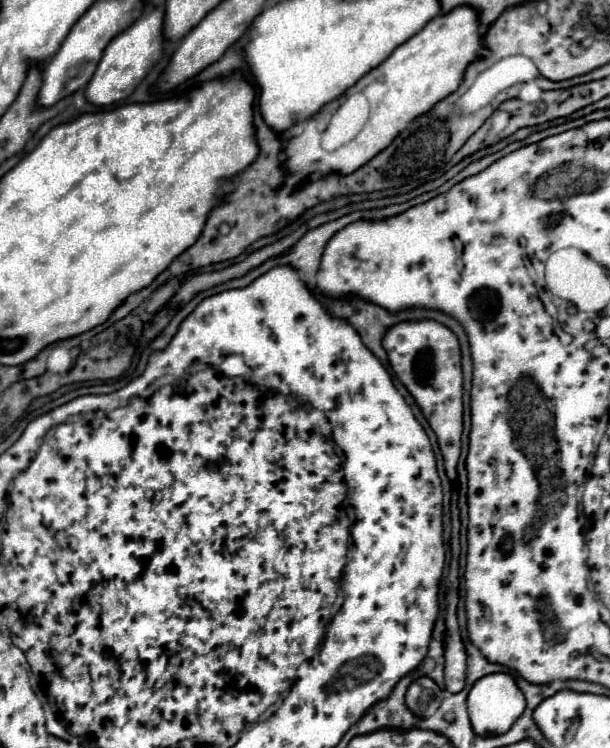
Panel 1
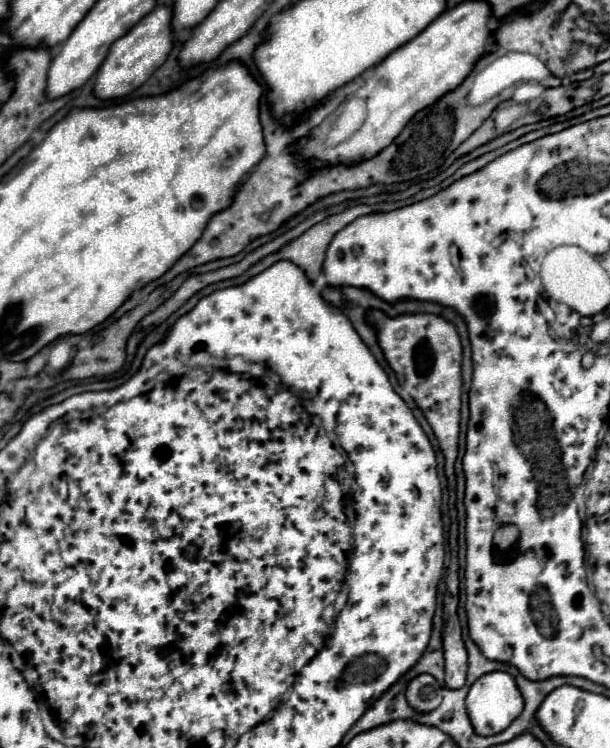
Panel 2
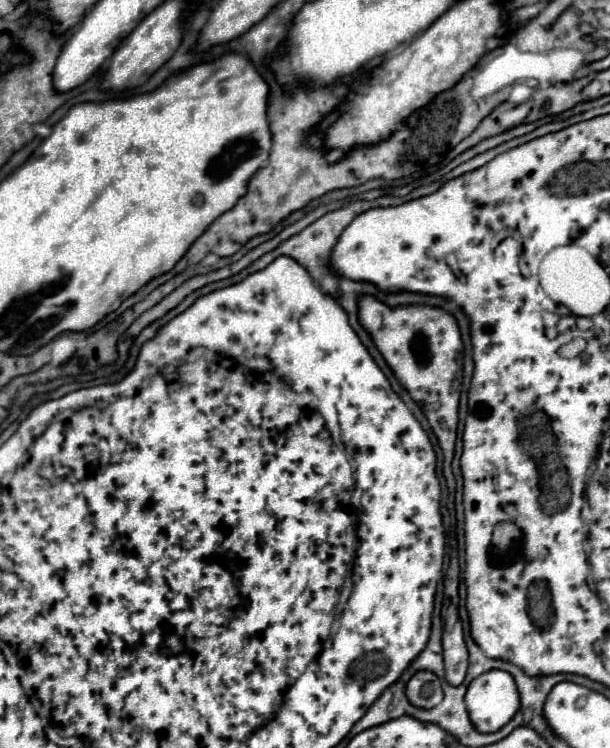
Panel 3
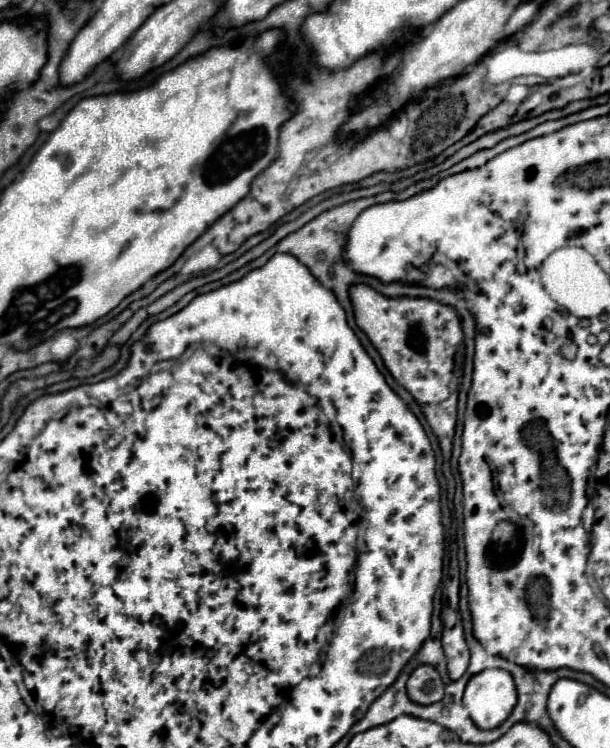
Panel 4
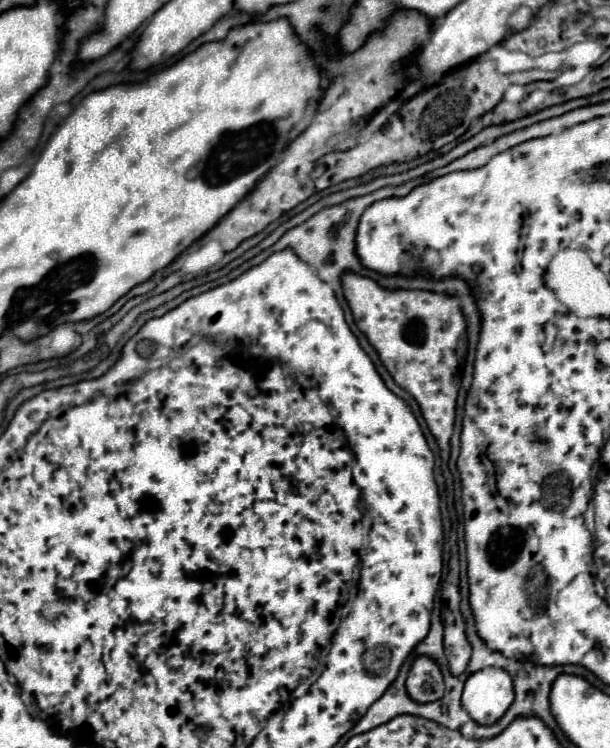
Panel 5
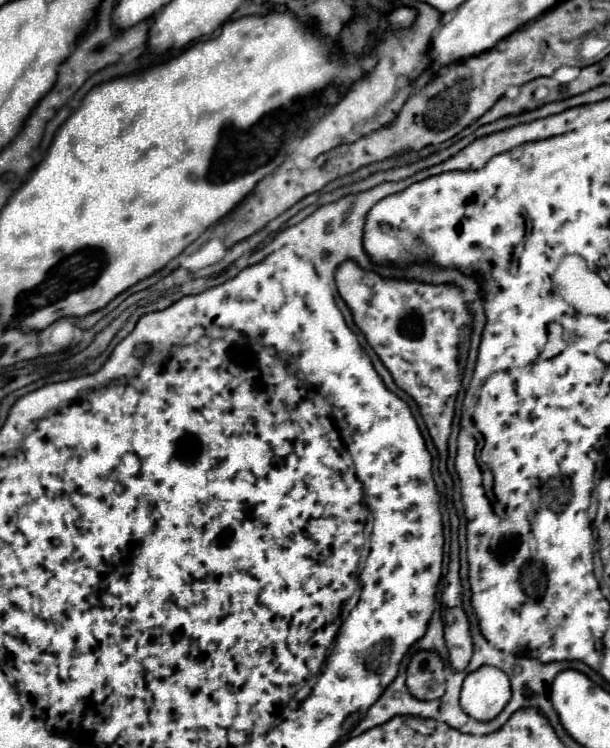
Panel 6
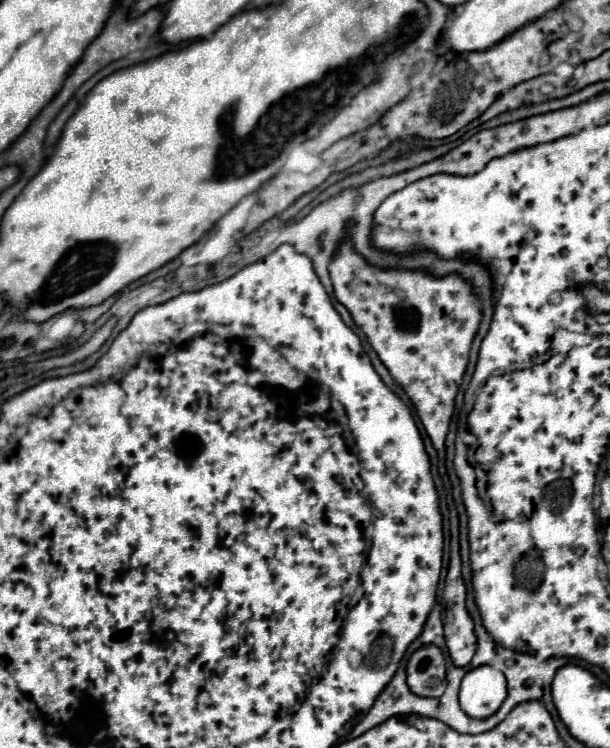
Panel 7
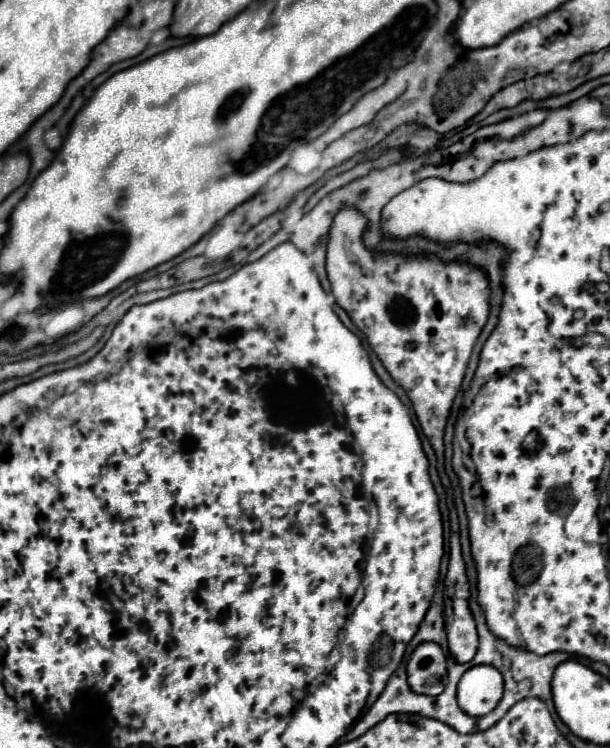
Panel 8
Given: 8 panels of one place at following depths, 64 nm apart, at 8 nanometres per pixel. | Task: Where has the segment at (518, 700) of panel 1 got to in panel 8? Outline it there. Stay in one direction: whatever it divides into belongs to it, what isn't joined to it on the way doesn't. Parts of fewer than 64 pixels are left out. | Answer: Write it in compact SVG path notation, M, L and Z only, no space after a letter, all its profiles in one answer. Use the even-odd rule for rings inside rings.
M472 666L458 684L458 706L470 716L484 716L502 698L502 676L492 666Z

